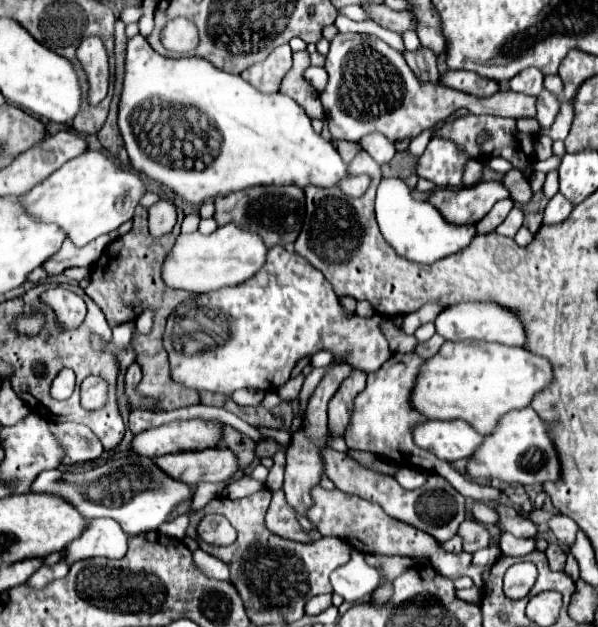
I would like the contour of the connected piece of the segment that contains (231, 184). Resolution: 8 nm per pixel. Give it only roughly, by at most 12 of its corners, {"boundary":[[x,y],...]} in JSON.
{"boundary":[[125,48],[131,166],[191,204],[335,186],[337,148],[281,92]]}

